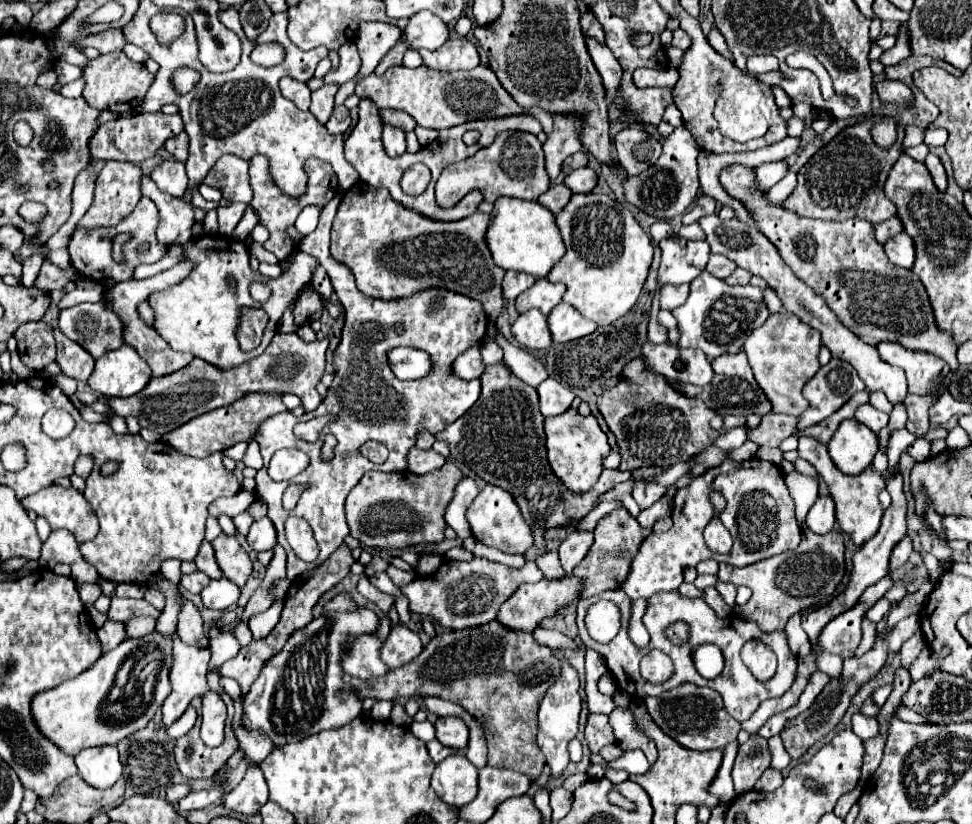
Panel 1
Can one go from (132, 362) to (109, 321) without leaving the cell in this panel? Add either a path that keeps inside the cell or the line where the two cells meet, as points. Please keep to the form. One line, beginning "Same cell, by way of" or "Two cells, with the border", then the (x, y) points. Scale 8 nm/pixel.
Two cells, with the border (96, 359), (101, 358), (101, 356), (104, 356), (111, 350), (118, 350), (125, 344)

